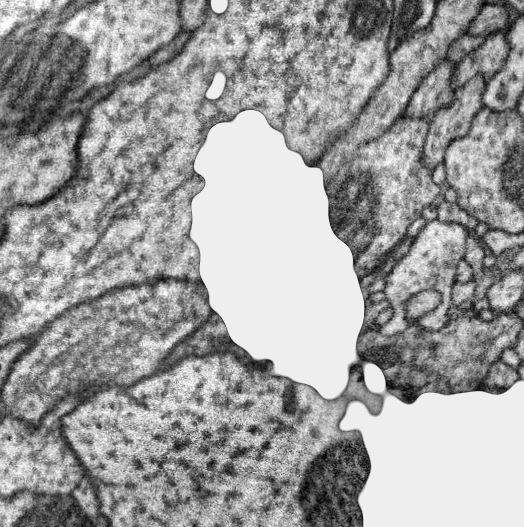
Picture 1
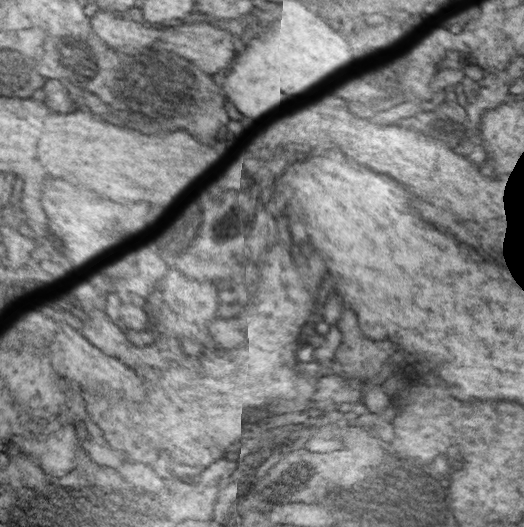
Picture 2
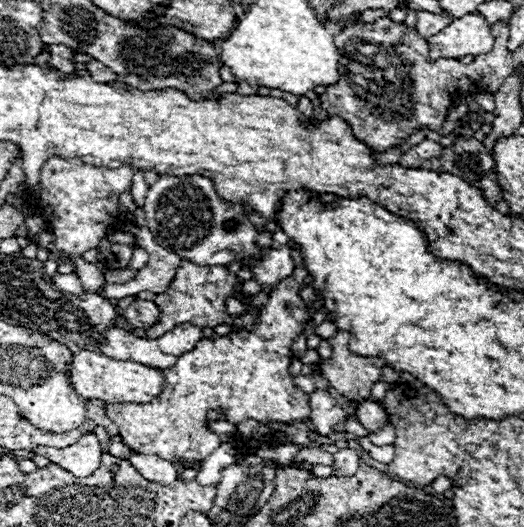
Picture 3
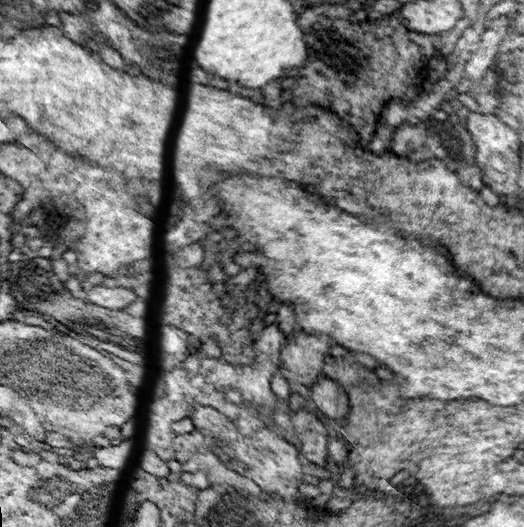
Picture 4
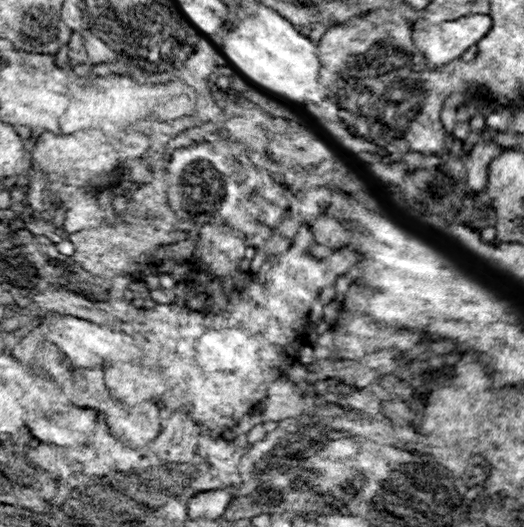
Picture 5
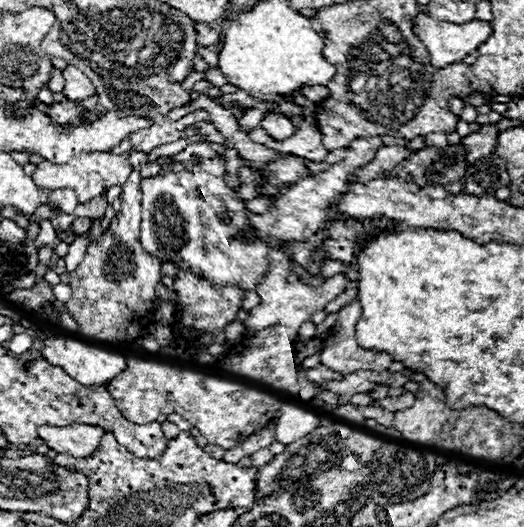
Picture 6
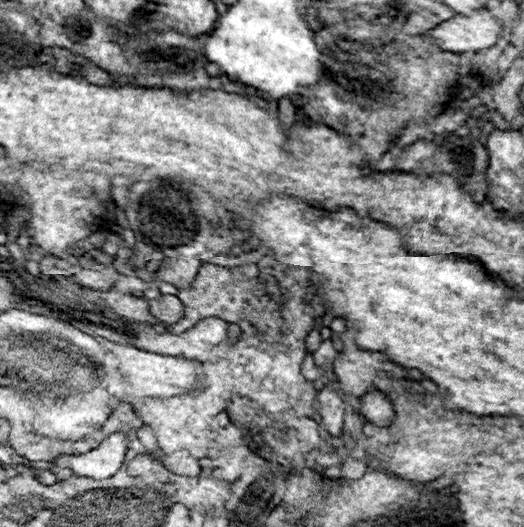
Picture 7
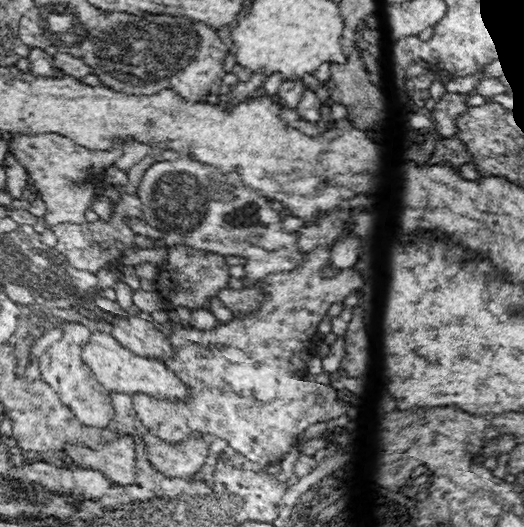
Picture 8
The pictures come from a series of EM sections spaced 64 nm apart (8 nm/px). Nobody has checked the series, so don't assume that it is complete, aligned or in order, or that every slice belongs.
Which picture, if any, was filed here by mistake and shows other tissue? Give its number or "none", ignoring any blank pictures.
1

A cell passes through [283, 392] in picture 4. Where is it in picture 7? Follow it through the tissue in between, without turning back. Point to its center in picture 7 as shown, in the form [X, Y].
[309, 367]

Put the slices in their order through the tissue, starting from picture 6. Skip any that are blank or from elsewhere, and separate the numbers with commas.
6, 5, 8, 2, 3, 7, 4

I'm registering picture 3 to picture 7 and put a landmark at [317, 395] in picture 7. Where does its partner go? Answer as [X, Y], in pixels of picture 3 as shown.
[306, 400]

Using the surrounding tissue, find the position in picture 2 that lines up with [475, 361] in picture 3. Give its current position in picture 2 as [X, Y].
[470, 344]

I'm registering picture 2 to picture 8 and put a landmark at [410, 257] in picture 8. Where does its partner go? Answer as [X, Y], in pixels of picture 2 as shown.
[440, 235]

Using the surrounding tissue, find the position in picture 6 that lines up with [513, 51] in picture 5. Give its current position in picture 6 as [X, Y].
[513, 56]

